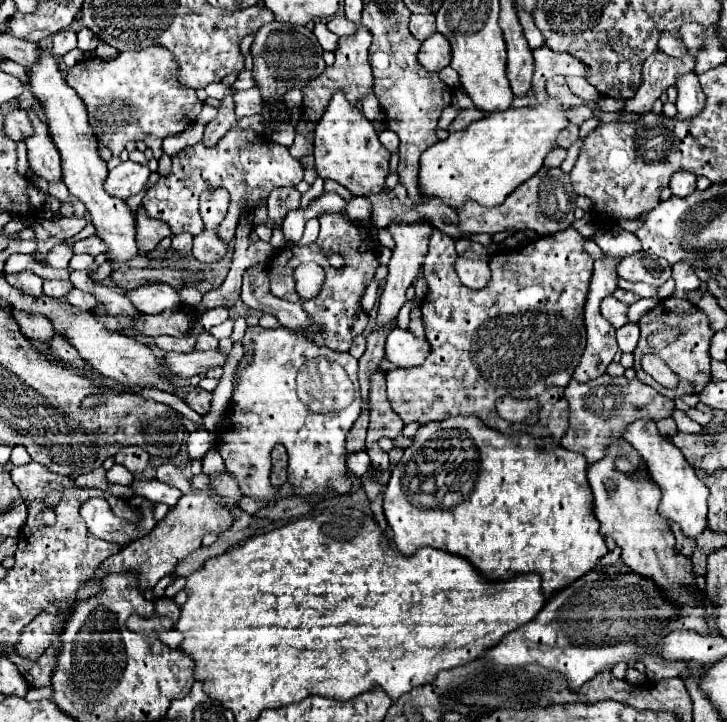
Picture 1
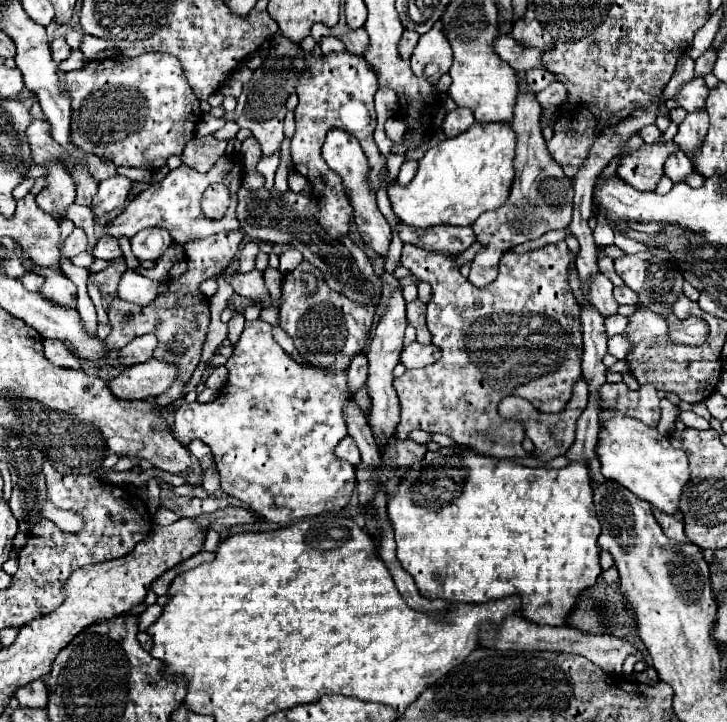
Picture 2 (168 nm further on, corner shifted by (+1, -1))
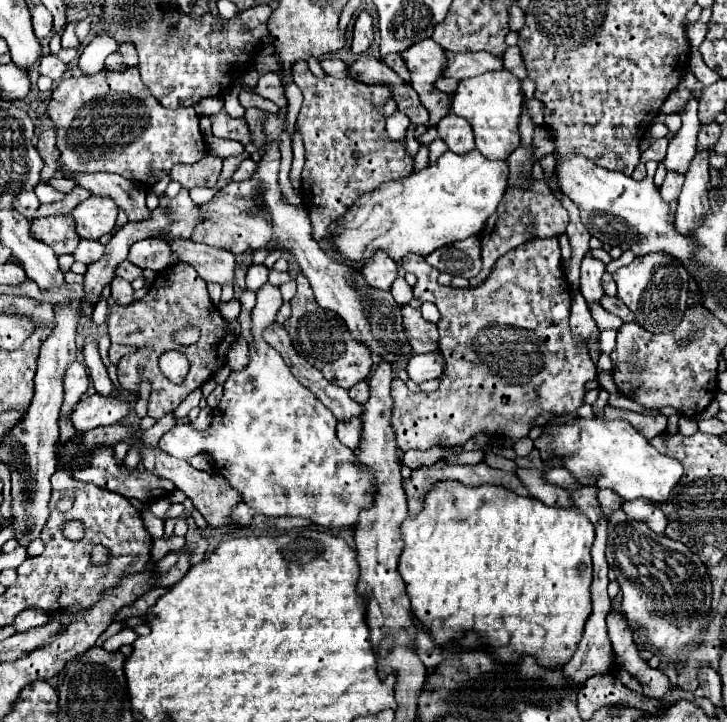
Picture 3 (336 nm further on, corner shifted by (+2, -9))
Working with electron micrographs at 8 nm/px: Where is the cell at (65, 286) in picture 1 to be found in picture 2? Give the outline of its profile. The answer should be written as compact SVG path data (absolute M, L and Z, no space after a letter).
M25 273L23 277L19 277L19 281L25 285L27 291L37 291L39 285L43 285L43 277L39 277L37 273Z

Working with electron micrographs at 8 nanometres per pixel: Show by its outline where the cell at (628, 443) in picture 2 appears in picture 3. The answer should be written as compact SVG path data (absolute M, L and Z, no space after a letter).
M572 419L562 425L550 425L542 433L542 437L534 441L534 445L540 449L542 459L548 459L552 455L564 457L564 467L568 467L574 479L582 485L612 489L624 501L644 497L662 503L668 499L670 491L680 481L684 471L678 459L656 451L650 441L624 419Z

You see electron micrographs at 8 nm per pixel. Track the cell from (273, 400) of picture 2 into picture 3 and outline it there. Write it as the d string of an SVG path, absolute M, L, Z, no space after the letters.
M266 283L258 293L256 293L256 307L252 309L252 327L250 327L250 335L252 335L252 341L248 343L250 347L250 355L248 355L248 365L246 369L242 371L232 371L230 377L226 379L224 383L224 397L220 401L220 405L214 409L214 415L212 415L212 423L208 429L200 431L200 429L194 429L192 423L178 423L174 429L170 429L168 433L162 435L158 447L164 449L166 453L170 453L172 457L178 457L178 459L190 459L198 453L208 453L214 461L214 471L220 473L222 477L226 477L226 481L240 493L242 497L242 503L246 503L250 509L254 509L258 515L264 515L264 517L304 517L304 519L310 519L312 523L316 525L322 525L322 527L330 527L330 529L336 529L336 527L346 527L346 525L354 525L358 521L358 513L362 507L370 505L372 501L372 493L374 493L374 481L372 481L372 473L370 471L360 471L358 469L358 463L354 459L354 453L350 449L346 449L338 437L336 437L336 417L332 415L332 411L310 391L306 389L304 385L298 383L298 379L292 375L290 367L284 363L282 355L276 351L276 349L270 349L270 345L266 345L264 341L264 331L270 329L270 325L274 325L276 321L276 311L280 309L282 305L282 297L280 297L280 289Z

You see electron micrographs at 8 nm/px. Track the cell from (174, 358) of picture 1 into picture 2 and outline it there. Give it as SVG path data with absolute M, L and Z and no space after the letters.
M149 359L147 363L125 369L107 385L113 397L119 397L121 401L135 401L135 399L149 399L167 391L175 381L175 377L177 377L175 365Z

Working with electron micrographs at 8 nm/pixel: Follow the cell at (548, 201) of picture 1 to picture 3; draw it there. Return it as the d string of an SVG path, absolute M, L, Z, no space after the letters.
M526 175L518 181L518 185L512 185L506 189L496 215L490 216L482 235L480 235L480 243L482 243L482 271L478 273L478 277L470 279L470 285L476 287L480 285L492 271L494 263L498 257L502 257L504 253L508 253L510 249L524 245L526 241L532 239L542 239L542 237L558 237L566 231L568 225L568 213L562 207L560 199L554 195L554 191L544 183L534 179L532 175Z

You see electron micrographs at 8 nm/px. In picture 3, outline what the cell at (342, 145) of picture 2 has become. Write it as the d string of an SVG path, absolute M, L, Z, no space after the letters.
M378 249L378 253L374 253L372 261L364 263L362 275L368 281L368 285L378 287L378 289L390 289L390 285L398 273L396 273L396 263L386 255L386 251Z

